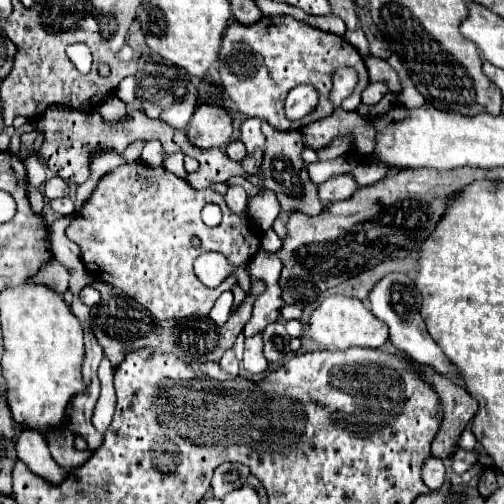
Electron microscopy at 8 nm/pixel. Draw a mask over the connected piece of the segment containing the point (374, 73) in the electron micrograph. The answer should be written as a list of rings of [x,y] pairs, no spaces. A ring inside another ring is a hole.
[[[369,56],[369,58],[365,58],[365,64],[367,64],[367,70],[369,70],[371,82],[383,82],[389,88],[391,94],[399,94],[403,90],[397,72],[385,60]]]

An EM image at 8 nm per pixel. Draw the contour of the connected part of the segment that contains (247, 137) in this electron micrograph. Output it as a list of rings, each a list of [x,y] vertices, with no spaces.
[[[245,118],[241,124],[241,140],[247,146],[247,150],[253,150],[255,146],[265,148],[265,136],[261,132],[261,120]]]

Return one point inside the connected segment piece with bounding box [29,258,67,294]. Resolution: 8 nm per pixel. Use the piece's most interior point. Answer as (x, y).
(52, 275)

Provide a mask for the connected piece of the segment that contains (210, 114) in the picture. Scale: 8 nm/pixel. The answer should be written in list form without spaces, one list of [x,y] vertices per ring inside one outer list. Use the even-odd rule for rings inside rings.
[[[203,104],[195,110],[187,138],[199,148],[225,148],[233,134],[233,118],[219,104]]]

